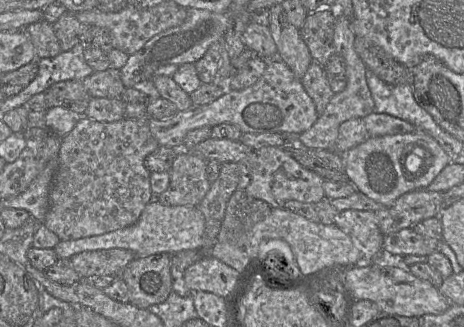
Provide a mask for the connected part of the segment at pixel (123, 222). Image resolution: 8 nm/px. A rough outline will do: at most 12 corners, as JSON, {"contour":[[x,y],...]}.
{"contour":[[79,116],[43,224],[60,240],[136,223],[155,198],[147,120]]}

